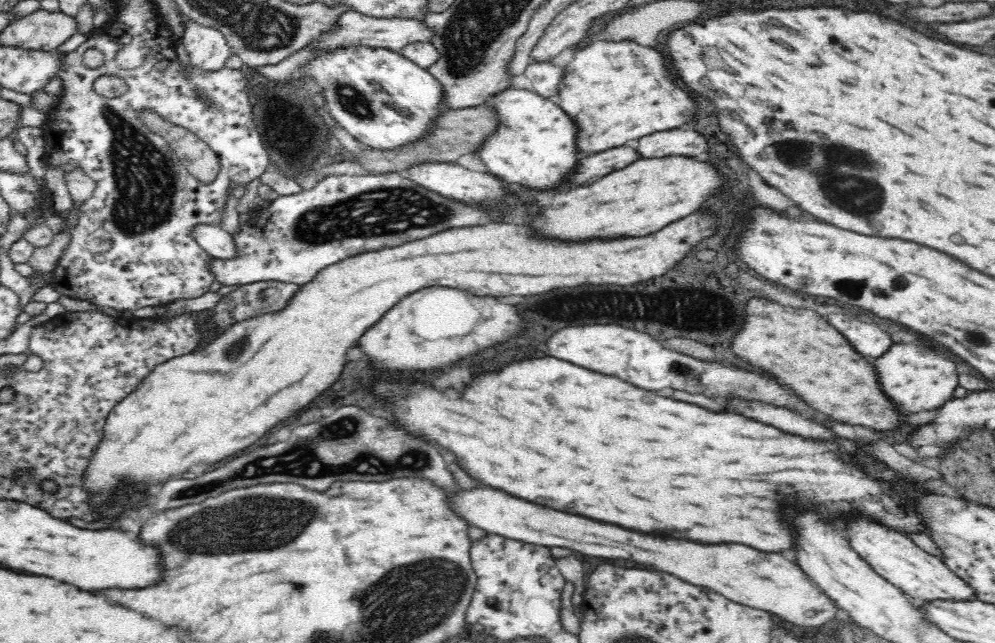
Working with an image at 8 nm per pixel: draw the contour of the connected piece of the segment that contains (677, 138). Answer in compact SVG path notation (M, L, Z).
M691 127L656 132L656 134L639 138L631 144L636 146L644 158L668 156L668 154L686 154L686 156L696 158L705 157L712 148L708 138Z

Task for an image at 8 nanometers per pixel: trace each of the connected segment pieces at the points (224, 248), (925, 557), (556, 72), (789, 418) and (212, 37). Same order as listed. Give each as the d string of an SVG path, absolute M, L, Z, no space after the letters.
M198 226L192 233L200 247L214 258L229 260L238 256L238 245L234 237L220 226Z
M856 522L854 528L848 532L854 550L872 564L872 568L881 578L888 580L893 586L917 602L934 602L947 600L948 602L974 602L979 600L978 595L971 589L968 582L960 579L938 556L932 556L918 548L910 538L896 534L884 526Z
M552 59L537 60L528 66L524 74L528 78L528 82L532 84L534 92L537 92L543 98L557 101L566 68L560 68L558 64L554 64Z
M728 402L728 406L732 404L732 408L744 416L750 416L750 418L756 418L760 422L766 424L772 424L782 430L788 432L796 432L796 434L802 434L806 438L822 438L822 436L832 436L830 430L826 430L823 426L800 416L794 414L791 410L786 410L780 406L746 406L746 404L734 404L734 402Z
M193 20L187 22L182 42L190 67L200 73L209 74L227 68L226 62L233 55L220 31L200 26Z

